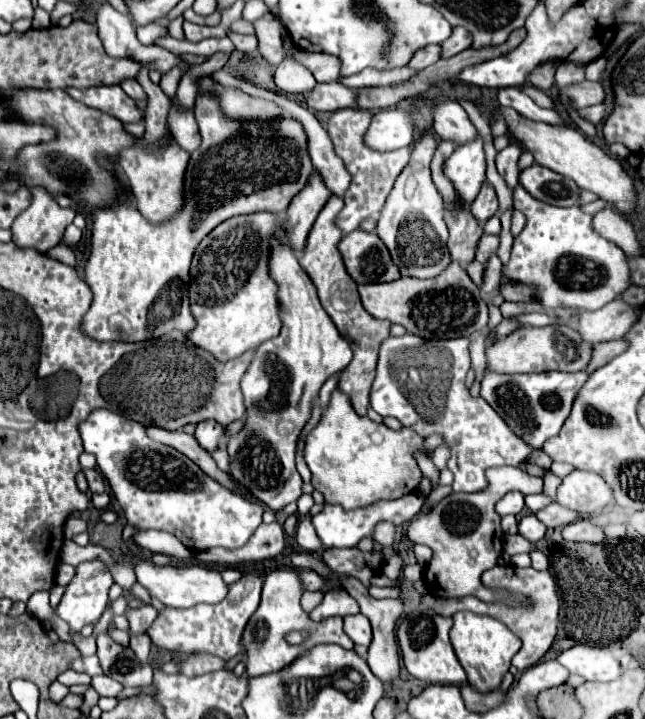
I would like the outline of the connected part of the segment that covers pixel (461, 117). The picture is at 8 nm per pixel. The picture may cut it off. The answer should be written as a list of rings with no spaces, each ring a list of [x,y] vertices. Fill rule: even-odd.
[[[443,100],[437,104],[433,128],[441,140],[451,140],[457,146],[473,142],[477,138],[475,126],[457,100]]]

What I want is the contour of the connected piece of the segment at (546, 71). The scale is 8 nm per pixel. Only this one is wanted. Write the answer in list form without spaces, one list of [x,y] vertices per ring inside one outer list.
[[[537,68],[537,70],[533,70],[529,84],[533,84],[539,90],[551,88],[553,82],[555,82],[555,70],[557,68]]]

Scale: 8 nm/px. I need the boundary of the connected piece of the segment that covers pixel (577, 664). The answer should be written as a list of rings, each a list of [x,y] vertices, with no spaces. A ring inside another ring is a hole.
[[[577,644],[557,656],[571,674],[583,676],[585,680],[609,682],[621,674],[621,664],[611,648],[593,648],[587,644]]]

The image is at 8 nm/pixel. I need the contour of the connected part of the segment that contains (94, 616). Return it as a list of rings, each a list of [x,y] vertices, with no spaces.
[[[99,558],[89,560],[89,562],[81,562],[75,568],[73,580],[65,588],[65,594],[61,598],[61,604],[55,610],[57,616],[63,618],[71,626],[71,630],[75,630],[75,632],[79,632],[85,624],[95,624],[101,618],[101,614],[103,614],[103,610],[107,606],[107,600],[109,600],[107,594],[109,594],[109,588],[113,586],[113,582],[115,580],[111,576],[109,566],[105,562],[101,562]]]

